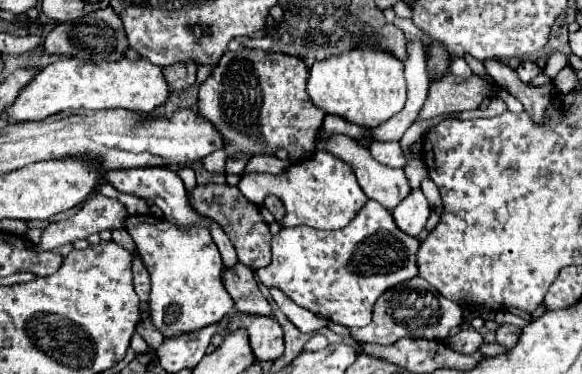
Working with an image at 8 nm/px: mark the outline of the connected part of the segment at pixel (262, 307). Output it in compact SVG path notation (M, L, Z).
M237 264L233 270L225 270L223 286L227 288L239 312L251 314L251 316L273 316L271 304L265 300L265 296L257 288L251 268Z

